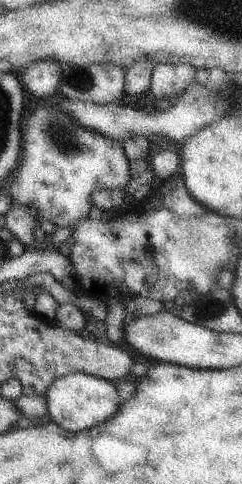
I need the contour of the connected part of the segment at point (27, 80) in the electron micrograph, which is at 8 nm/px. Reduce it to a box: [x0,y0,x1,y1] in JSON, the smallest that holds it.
[20,61,62,99]

